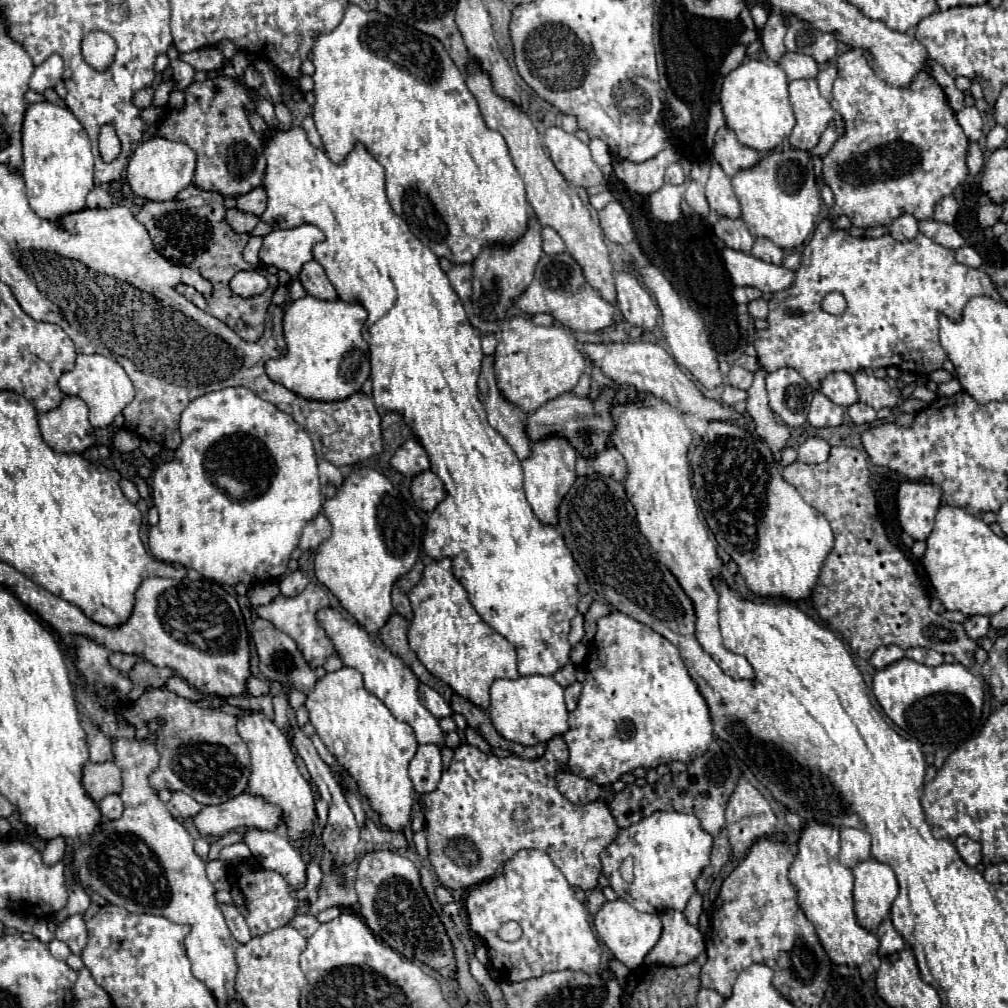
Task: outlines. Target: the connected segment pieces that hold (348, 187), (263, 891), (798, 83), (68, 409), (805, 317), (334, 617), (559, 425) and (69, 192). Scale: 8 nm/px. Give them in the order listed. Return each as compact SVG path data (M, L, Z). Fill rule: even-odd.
M269 126L269 130L273 132L271 136L263 138L265 144L265 160L267 160L267 168L265 168L265 176L263 176L263 188L267 192L267 210L263 212L261 220L267 222L271 228L295 228L299 224L315 224L323 234L325 240L317 242L313 246L313 256L315 260L325 268L331 284L335 286L335 290L339 292L339 298L349 302L359 302L361 306L365 306L365 310L369 312L367 316L367 332L369 332L369 354L371 354L371 380L373 380L373 400L375 406L379 410L379 414L385 412L399 412L403 416L403 420L413 428L415 438L423 444L423 448L429 454L431 460L431 470L445 482L445 490L447 490L447 498L433 510L431 518L427 520L427 530L425 530L425 540L423 540L423 548L431 558L451 558L453 562L453 574L455 578L463 584L463 588L469 594L469 600L473 604L473 608L477 610L477 614L483 618L485 624L489 624L495 632L499 632L503 638L509 640L509 644L515 646L517 650L517 670L521 676L529 676L529 674L543 674L543 676L553 676L559 668L563 668L565 664L571 662L571 646L567 642L569 630L571 630L571 620L577 616L577 604L581 600L581 592L579 592L579 582L581 578L577 576L577 568L575 568L575 560L569 552L569 548L565 546L565 540L559 536L559 532L555 530L555 526L541 522L531 506L525 500L525 492L523 492L523 470L521 470L521 462L515 456L513 448L507 444L507 440L487 422L487 414L483 404L479 402L477 396L477 378L479 378L479 370L481 370L481 358L483 358L483 350L481 350L481 338L479 338L479 330L469 322L463 302L459 300L457 292L451 288L447 274L441 270L439 266L439 258L433 254L433 250L429 246L425 246L421 240L417 240L407 224L393 212L393 208L387 204L387 196L385 196L385 170L383 166L367 152L367 148L357 142L355 148L347 154L347 158L341 164L335 164L329 160L329 156L321 150L311 146L311 142L307 140L307 134L303 128L293 126L289 130L281 130L279 126Z
M255 860L227 866L227 880L231 882L233 888L239 888L245 898L245 908L247 908L245 922L249 924L249 930L253 936L263 936L281 926L287 926L289 920L293 916L297 916L297 910L303 904L309 904L309 900L299 900L293 896L293 892L297 892L297 890L279 872L265 870Z
M793 80L789 82L791 106L797 118L795 128L789 134L789 142L793 148L811 150L821 138L821 132L835 122L839 132L843 132L845 124L841 114L831 108L831 104L819 94L817 80Z
M65 396L61 404L39 414L43 440L57 452L83 452L95 442L95 430L87 420L87 404L79 396Z
M827 218L819 224L819 228L815 230L815 234L813 234L813 238L811 238L811 242L805 246L805 250L803 250L803 260L801 260L801 268L795 272L795 276L797 276L797 278L795 278L795 284L793 284L791 288L781 290L781 292L775 292L773 298L769 300L769 314L771 314L771 316L767 316L767 322L769 322L769 318L771 318L771 326L769 326L767 330L757 330L757 332L755 332L755 350L757 350L757 354L759 354L759 364L761 364L763 370L775 372L777 368L783 368L783 366L795 368L795 370L805 378L805 382L807 382L813 390L819 388L821 380L823 380L827 374L839 372L839 370L853 374L853 372L863 370L863 368L873 368L873 370L875 370L875 368L897 366L897 368L901 368L903 372L911 372L911 374L915 374L915 376L931 374L931 372L939 370L939 368L943 366L945 358L947 358L947 354L945 354L943 348L939 346L939 320L937 320L937 316L939 316L939 314L947 314L947 316L951 316L953 320L959 320L961 310L963 310L963 306L967 304L969 298L973 298L973 296L991 296L991 298L999 298L999 292L993 288L991 278L989 278L983 270L975 270L975 268L969 268L969 266L963 266L963 264L955 262L953 250L935 244L931 238L927 238L927 236L921 234L921 232L919 232L913 240L909 240L909 242L897 242L897 240L893 240L889 234L885 234L885 236L881 236L881 238L867 238L867 236L855 238L855 236L849 236L845 230L839 230L837 226L833 226L833 222L827 220ZM833 290L841 292L841 294L845 296L845 300L847 300L847 310L845 310L841 316L833 316L833 314L827 314L827 312L821 310L821 300L823 300L823 296L829 294L829 292L833 292ZM789 308L791 308L791 310L799 310L801 316L793 318L793 316L785 314L785 310L789 310Z
M321 608L317 612L317 620L321 620L321 628L325 628L325 634L329 640L333 640L333 646L337 648L337 656L345 666L351 666L363 674L363 684L369 692L373 692L385 706L391 710L391 714L409 724L415 732L415 738L419 744L437 744L439 748L445 748L445 732L439 726L439 720L421 704L419 700L419 680L413 676L411 668L393 652L389 652L381 642L371 642L371 636L367 630L359 624L351 624L341 612L335 608Z
M607 388L597 400L589 400L589 398L577 398L573 392L561 394L555 400L549 400L547 404L543 404L537 412L527 416L527 426L525 432L529 436L531 442L543 440L551 434L561 434L565 436L577 450L577 454L591 458L593 454L605 450L609 446L609 434L613 432L613 420L611 420L611 400L613 400L615 392L611 388Z
M51 102L29 104L23 118L23 168L31 208L47 220L85 208L85 196L93 188L93 154L85 128L73 112Z

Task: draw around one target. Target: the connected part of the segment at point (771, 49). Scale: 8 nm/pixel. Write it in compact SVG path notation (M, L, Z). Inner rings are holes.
M771 10L769 12L769 20L765 24L765 28L761 30L761 40L763 40L763 48L765 54L773 60L779 62L783 56L783 36L785 36L785 22L781 18L781 12Z

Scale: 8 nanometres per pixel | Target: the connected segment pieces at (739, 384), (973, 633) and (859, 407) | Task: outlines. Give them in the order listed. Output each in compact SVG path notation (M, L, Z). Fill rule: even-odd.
M735 364L735 366L731 366L731 370L727 374L727 382L731 386L735 386L735 388L747 390L751 386L751 382L753 382L753 374L749 370L745 370L745 368L741 368L741 366Z
M969 616L963 622L963 626L965 626L965 632L967 632L969 638L981 640L987 634L987 630L989 630L991 620L989 620L989 616Z
M861 402L849 406L847 412L849 412L849 416L851 416L851 420L853 420L855 424L871 424L871 422L877 420L877 412L875 412L871 406L861 404Z

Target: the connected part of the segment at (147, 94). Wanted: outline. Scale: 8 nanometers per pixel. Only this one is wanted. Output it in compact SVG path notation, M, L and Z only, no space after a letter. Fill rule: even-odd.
M149 86L149 88L145 88L145 90L139 90L139 92L135 94L133 102L135 102L135 106L139 106L139 108L151 106L151 102L153 102L153 88Z

